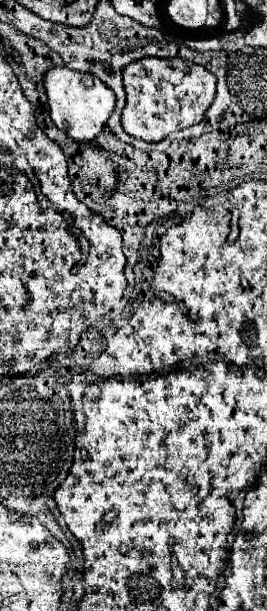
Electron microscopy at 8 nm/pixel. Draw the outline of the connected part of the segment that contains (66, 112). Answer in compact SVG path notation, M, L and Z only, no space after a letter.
M50 67L44 75L44 89L54 125L80 143L92 141L104 129L110 113L114 111L114 91L90 73L78 73L68 67Z

